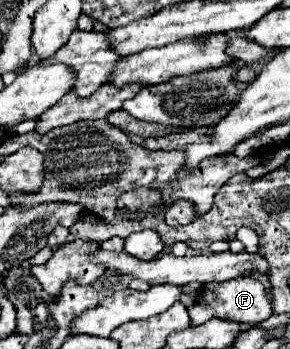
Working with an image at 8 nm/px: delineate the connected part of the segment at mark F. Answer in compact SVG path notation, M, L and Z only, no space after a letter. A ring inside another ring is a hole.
M238 276L226 282L208 282L204 284L202 298L188 308L190 326L200 326L212 318L232 320L232 322L246 322L246 324L260 324L272 316L272 304L266 296L264 286L252 276Z

